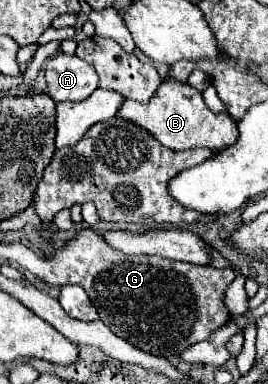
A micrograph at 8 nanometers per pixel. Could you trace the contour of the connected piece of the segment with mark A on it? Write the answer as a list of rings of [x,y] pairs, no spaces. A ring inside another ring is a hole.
[[[55,53],[45,63],[45,81],[49,97],[59,101],[83,101],[97,89],[95,69],[77,55]]]

